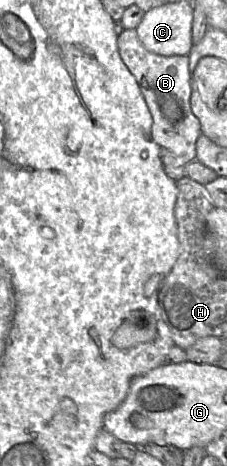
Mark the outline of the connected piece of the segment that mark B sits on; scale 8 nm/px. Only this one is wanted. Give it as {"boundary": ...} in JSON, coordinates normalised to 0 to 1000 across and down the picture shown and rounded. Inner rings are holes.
{"boundary":[[[520,54],[515,99],[529,122],[590,163],[670,249],[670,298],[736,318],[806,354],[863,341],[863,303],[885,268],[841,236],[841,157],[833,120],[714,120],[652,109],[617,90],[599,62],[542,62]]]}

